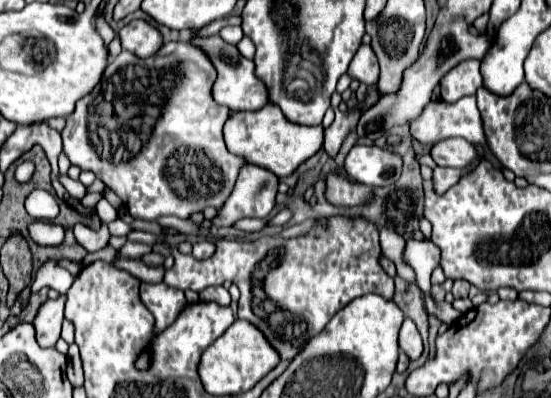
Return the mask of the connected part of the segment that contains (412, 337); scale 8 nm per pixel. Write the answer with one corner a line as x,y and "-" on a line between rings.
409,317
403,321
401,333
399,333
399,347
409,355
411,361
415,361
423,351
423,343
421,343
421,335
417,331
417,325

